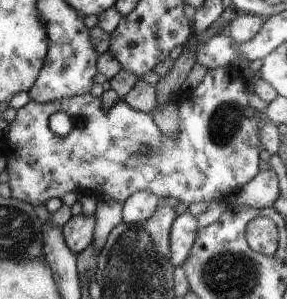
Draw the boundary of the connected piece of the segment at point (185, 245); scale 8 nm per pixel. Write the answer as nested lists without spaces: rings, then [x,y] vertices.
[[[186,211],[176,216],[172,222],[168,234],[168,261],[174,269],[180,267],[188,258],[193,241],[196,239],[197,227],[199,223],[196,223],[194,217],[188,215]]]

